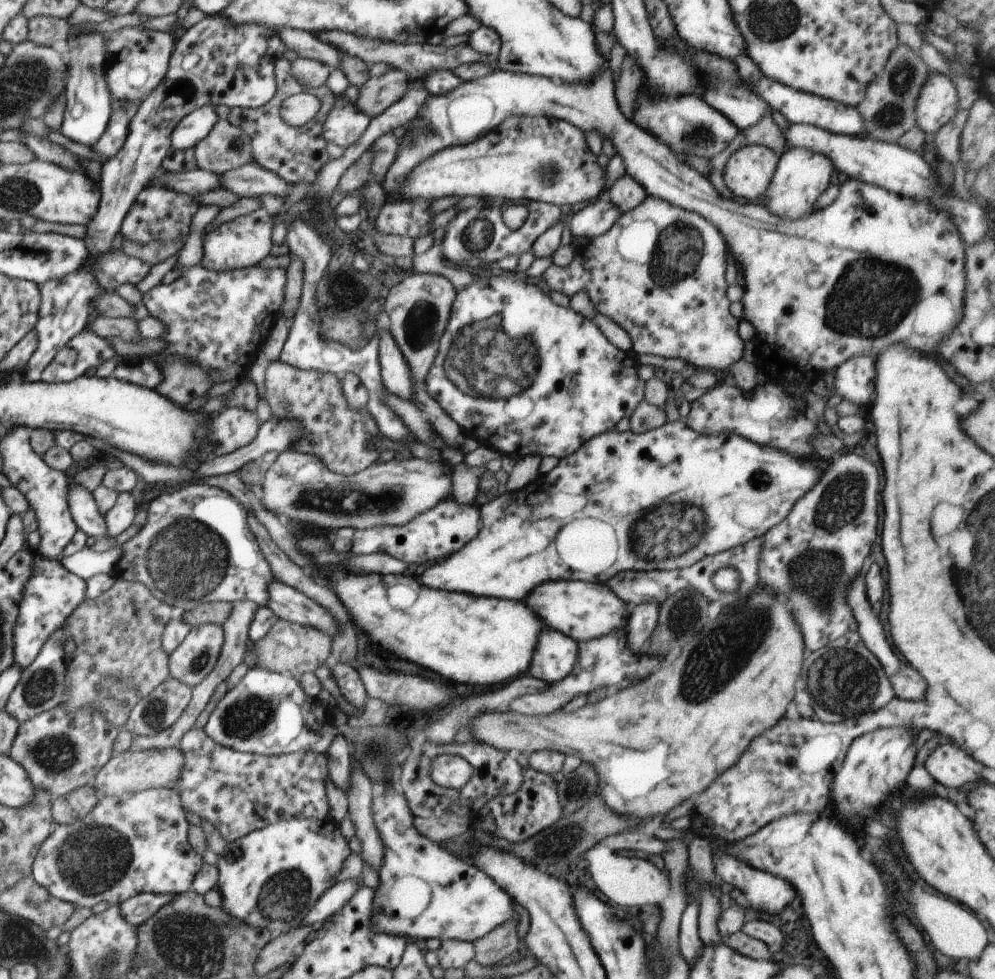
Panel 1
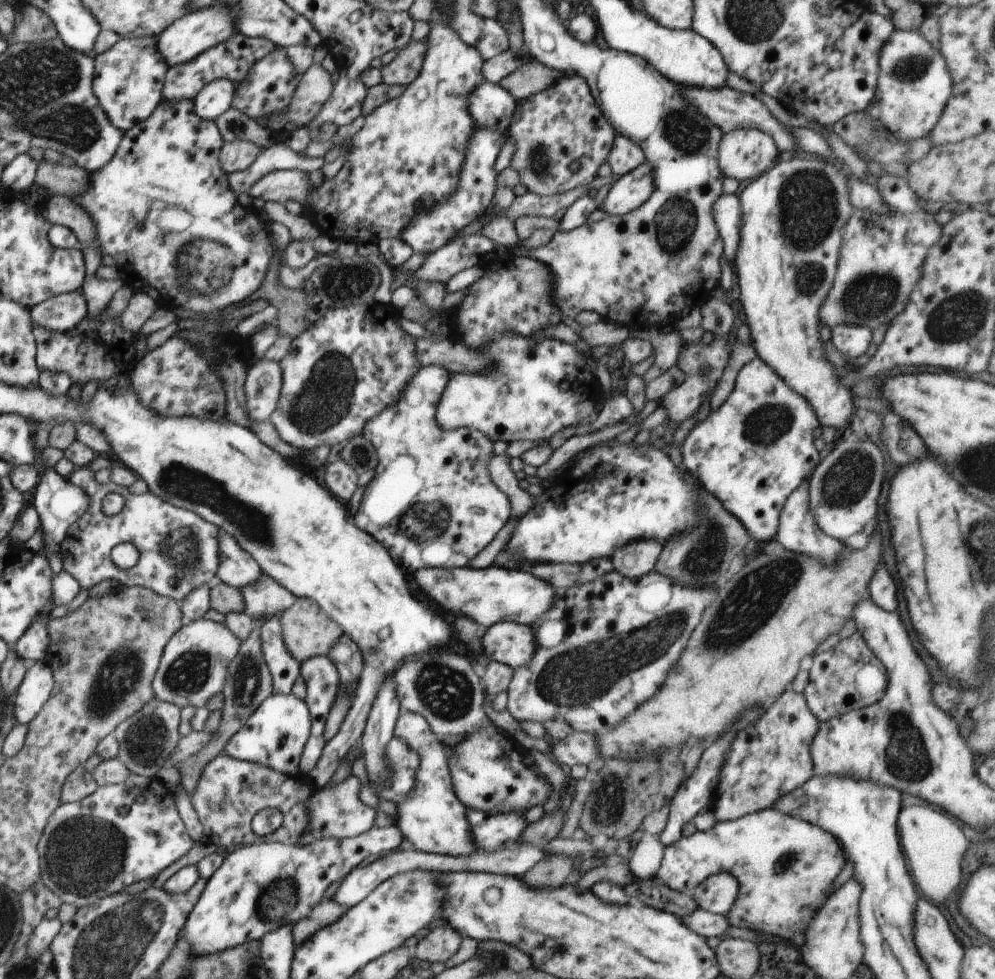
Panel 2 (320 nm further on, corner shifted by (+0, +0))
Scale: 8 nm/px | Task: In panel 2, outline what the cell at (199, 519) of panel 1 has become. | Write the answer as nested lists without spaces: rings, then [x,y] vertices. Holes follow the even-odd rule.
[[[88,467],[75,469],[68,480],[75,486],[80,486],[90,498],[88,510],[68,528],[66,539],[60,544],[59,551],[63,570],[66,570],[80,584],[81,588],[90,591],[90,588],[104,580],[114,580],[123,587],[136,586],[154,590],[157,594],[180,603],[194,588],[200,588],[206,584],[212,585],[217,581],[216,572],[218,572],[220,558],[222,558],[220,550],[218,550],[218,534],[220,534],[218,526],[206,522],[204,518],[190,510],[177,508],[156,494],[144,492],[144,494],[136,495],[130,492],[128,487],[122,487],[112,482],[100,484]],[[109,493],[117,493],[125,500],[123,509],[116,516],[107,516],[102,511],[102,501]],[[122,542],[132,542],[136,546],[136,550],[140,552],[138,564],[128,570],[120,570],[110,558],[112,548]],[[173,578],[179,580],[177,585],[173,583]]]

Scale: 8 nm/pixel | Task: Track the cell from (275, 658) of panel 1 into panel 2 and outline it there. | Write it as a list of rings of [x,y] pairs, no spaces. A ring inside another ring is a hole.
[[[298,597],[296,602],[281,614],[279,622],[286,650],[300,664],[308,658],[327,655],[338,638],[344,635],[342,628],[330,616],[326,616],[314,600],[303,597]]]

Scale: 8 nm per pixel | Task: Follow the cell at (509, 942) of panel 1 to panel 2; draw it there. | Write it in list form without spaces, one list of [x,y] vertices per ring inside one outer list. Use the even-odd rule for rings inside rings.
[[[566,854],[546,856],[542,862],[532,866],[532,870],[526,872],[524,882],[528,886],[562,886],[572,870],[572,858]]]

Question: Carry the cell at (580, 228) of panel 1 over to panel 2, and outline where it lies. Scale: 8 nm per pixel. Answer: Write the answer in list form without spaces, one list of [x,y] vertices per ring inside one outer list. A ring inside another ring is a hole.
[[[646,161],[614,182],[599,209],[611,217],[624,216],[647,202],[653,191],[652,168]]]

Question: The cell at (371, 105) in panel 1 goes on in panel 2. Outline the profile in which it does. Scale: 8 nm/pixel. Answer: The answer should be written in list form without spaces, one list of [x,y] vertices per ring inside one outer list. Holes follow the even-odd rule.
[[[427,38],[423,41],[411,42],[400,49],[398,56],[381,68],[383,83],[388,86],[408,86],[414,82],[422,69],[426,46],[428,46],[426,41]]]

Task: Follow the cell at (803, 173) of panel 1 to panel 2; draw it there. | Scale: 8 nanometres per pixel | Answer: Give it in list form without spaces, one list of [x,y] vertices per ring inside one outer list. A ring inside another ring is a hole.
[[[783,156],[778,160],[775,166],[772,166],[767,172],[758,176],[756,180],[750,182],[742,194],[739,196],[740,207],[742,208],[742,240],[740,240],[740,248],[738,248],[738,256],[736,256],[736,274],[738,274],[738,284],[740,284],[740,300],[742,306],[746,310],[748,316],[748,326],[750,326],[750,334],[752,334],[751,343],[754,350],[758,352],[758,356],[770,364],[770,368],[774,368],[774,372],[778,372],[778,376],[790,386],[794,388],[796,394],[800,394],[810,408],[816,412],[816,418],[820,422],[820,427],[834,426],[837,428],[839,436],[842,436],[844,428],[850,426],[850,416],[852,416],[852,394],[850,390],[842,384],[838,370],[824,358],[824,350],[822,350],[822,342],[818,336],[818,310],[822,306],[822,302],[828,295],[828,290],[832,288],[834,278],[836,277],[838,254],[840,251],[840,244],[842,243],[842,236],[844,234],[844,224],[846,220],[854,214],[854,207],[851,206],[849,200],[850,188],[848,188],[848,176],[846,170],[838,170],[833,164],[829,162],[822,162],[817,160],[805,160],[796,158],[796,156]]]

